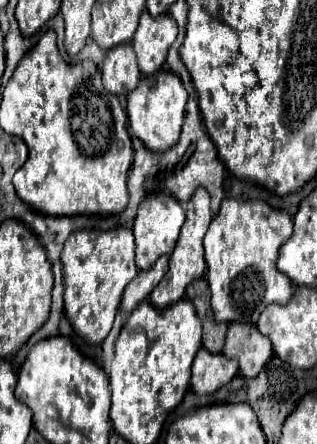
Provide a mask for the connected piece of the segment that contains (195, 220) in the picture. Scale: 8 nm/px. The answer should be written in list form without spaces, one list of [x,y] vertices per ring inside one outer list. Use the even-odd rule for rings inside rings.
[[[204,187],[196,189],[196,193],[192,195],[192,199],[188,201],[188,209],[186,209],[186,221],[182,225],[182,231],[180,231],[180,239],[176,243],[176,249],[174,253],[170,255],[170,269],[168,273],[164,275],[164,279],[160,281],[160,285],[156,285],[156,289],[152,291],[150,295],[150,303],[156,307],[156,309],[166,309],[168,305],[180,301],[186,293],[186,287],[188,283],[192,283],[194,279],[200,279],[206,271],[206,261],[204,261],[204,247],[202,247],[202,239],[208,231],[208,225],[212,221],[212,213],[210,213],[210,195]]]

